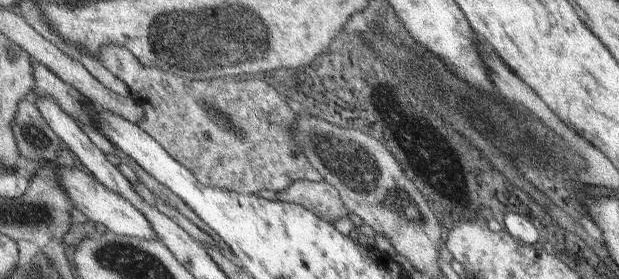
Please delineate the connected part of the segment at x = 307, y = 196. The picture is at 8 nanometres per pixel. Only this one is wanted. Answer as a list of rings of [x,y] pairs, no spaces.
[[[309,180],[294,181],[290,187],[276,195],[277,201],[302,205],[306,210],[336,225],[339,219],[347,217],[348,210],[344,206],[339,192],[325,180],[312,182]]]

